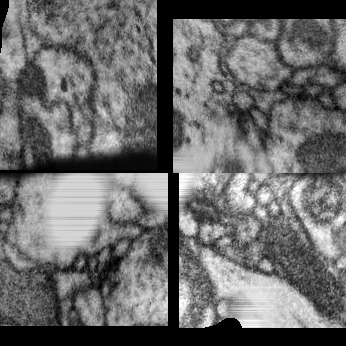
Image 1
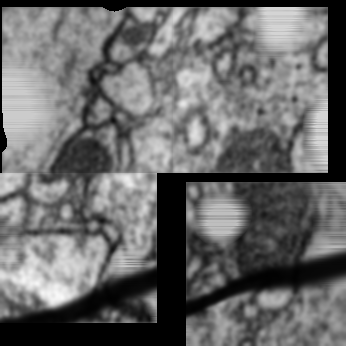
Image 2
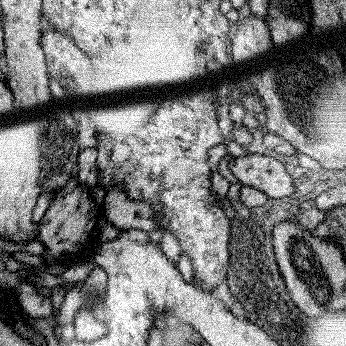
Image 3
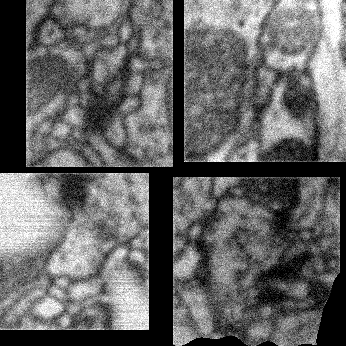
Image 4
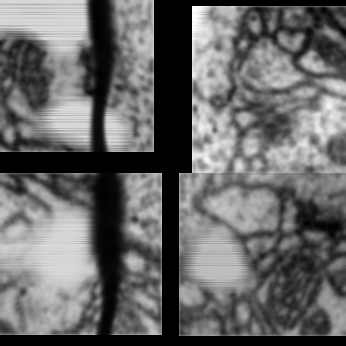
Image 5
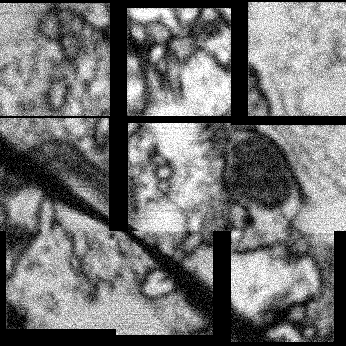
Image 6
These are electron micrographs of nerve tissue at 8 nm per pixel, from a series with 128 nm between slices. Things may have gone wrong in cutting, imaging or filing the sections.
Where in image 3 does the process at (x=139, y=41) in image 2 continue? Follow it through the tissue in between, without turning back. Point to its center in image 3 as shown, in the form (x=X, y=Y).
(x=289, y=12)

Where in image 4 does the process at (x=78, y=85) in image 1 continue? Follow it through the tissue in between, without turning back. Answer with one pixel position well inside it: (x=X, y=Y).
(x=288, y=35)

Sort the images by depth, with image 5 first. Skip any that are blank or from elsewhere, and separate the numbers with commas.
5, 1, 3, 4, 6, 2

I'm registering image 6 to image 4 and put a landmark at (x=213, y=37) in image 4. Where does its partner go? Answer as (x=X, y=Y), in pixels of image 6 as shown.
(x=54, y=144)

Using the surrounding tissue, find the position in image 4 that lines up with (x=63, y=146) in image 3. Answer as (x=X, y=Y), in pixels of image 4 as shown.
(x=270, y=151)

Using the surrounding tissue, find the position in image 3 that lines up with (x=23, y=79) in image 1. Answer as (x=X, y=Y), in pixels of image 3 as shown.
(x=39, y=61)

